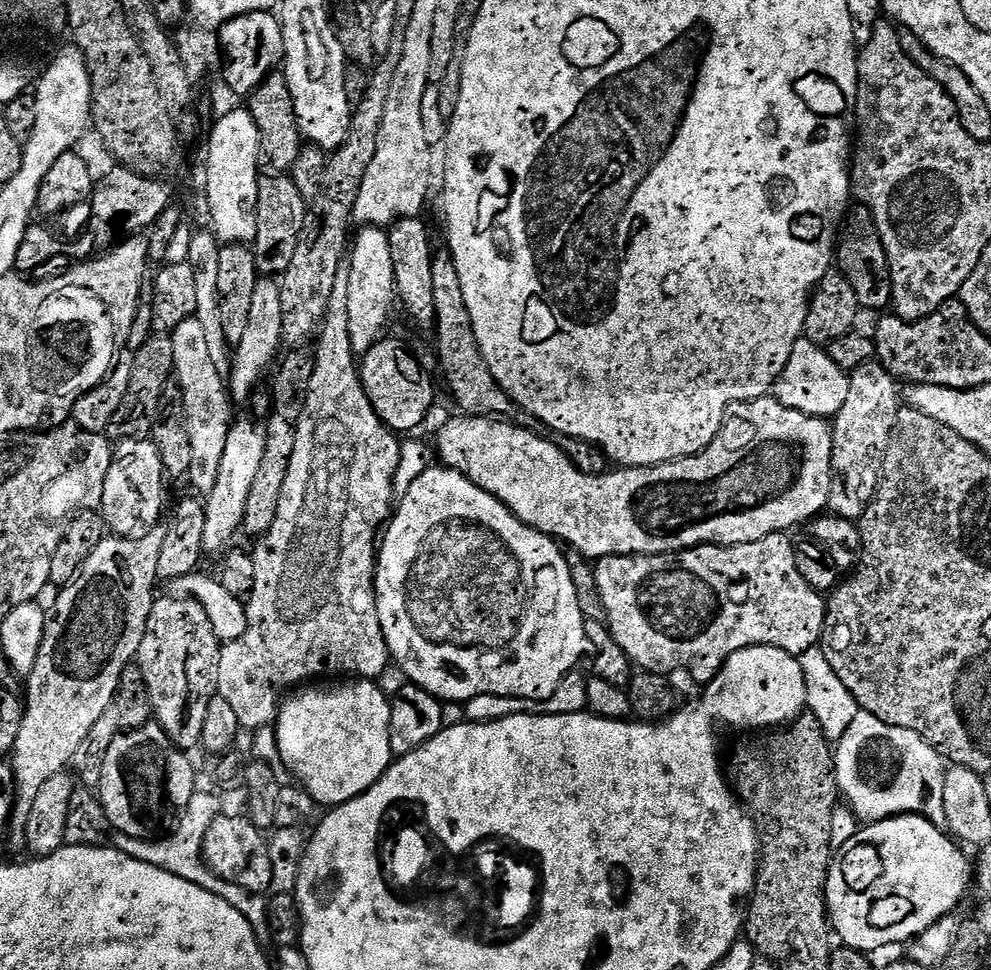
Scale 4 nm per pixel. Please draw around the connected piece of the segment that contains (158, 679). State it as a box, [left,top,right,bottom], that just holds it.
[135,594,215,700]

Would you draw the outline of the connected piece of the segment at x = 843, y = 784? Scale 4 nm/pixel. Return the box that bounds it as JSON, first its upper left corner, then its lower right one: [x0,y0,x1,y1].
[834,710,946,828]

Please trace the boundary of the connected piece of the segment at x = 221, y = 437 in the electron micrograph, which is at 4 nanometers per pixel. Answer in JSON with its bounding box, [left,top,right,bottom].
[170,317,234,496]

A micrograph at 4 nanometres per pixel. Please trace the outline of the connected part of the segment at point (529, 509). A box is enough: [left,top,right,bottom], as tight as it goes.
[502,395,834,558]

